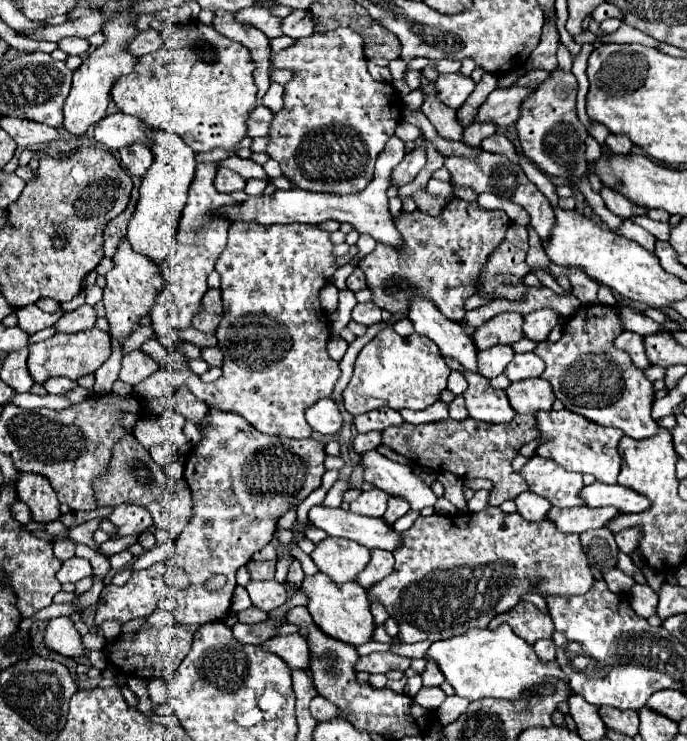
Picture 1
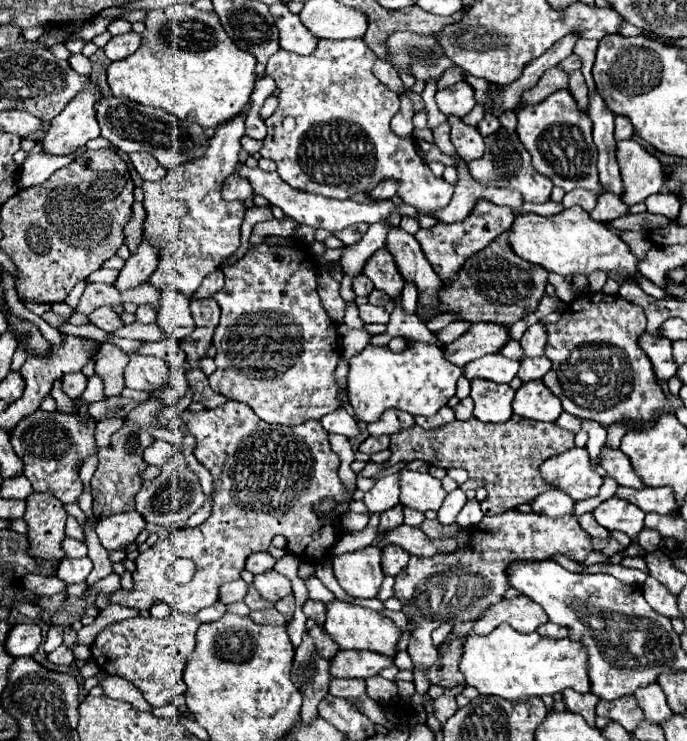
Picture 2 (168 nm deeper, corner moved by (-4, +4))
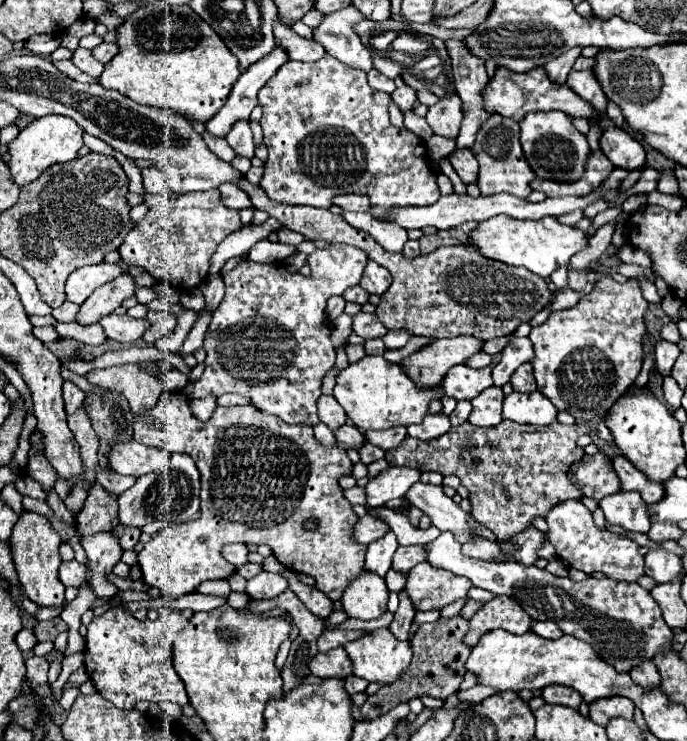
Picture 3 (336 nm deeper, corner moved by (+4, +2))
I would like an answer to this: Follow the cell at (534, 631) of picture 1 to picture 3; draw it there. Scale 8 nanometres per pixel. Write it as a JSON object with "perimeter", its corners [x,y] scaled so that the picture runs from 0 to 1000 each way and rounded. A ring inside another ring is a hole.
{"perimeter":[[[721,804],[709,812],[700,823],[689,829],[683,837],[683,853],[677,856],[674,866],[689,874],[697,861],[721,848],[732,848],[747,856],[764,856],[773,848],[773,834],[764,823],[738,804]]]}

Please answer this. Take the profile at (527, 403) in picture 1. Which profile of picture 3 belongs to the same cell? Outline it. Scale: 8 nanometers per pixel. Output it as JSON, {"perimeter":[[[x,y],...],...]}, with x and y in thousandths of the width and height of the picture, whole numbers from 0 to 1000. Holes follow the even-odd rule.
{"perimeter":[[[747,529],[735,534],[732,543],[732,564],[747,567],[753,572],[802,572],[811,567],[811,551],[790,537],[790,532],[776,529],[776,532],[755,532]]]}

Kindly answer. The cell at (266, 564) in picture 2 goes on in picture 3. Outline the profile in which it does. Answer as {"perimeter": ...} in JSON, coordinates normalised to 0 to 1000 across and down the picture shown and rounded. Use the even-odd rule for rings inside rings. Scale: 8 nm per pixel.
{"perimeter":[[[330,734],[330,737],[325,737],[325,742],[322,742],[322,748],[325,748],[325,753],[330,756],[330,758],[336,758],[339,764],[354,764],[354,761],[360,761],[360,737],[357,734]]]}

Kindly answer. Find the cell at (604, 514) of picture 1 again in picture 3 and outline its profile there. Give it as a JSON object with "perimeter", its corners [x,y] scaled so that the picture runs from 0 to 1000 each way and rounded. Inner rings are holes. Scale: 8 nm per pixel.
{"perimeter":[[[901,664],[878,672],[872,677],[881,699],[889,707],[898,707],[918,718],[942,721],[948,713],[948,696],[942,691],[942,680],[930,664]]]}

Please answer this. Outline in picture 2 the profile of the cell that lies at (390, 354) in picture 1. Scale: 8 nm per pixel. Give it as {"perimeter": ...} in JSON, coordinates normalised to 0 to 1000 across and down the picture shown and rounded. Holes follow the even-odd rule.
{"perimeter":[[[598,462],[587,475],[572,475],[566,467],[534,464],[523,478],[508,483],[505,532],[517,564],[525,570],[552,567],[563,551],[581,551],[601,561],[630,561],[662,534],[662,518],[671,505],[674,499],[656,491],[633,464]]]}

